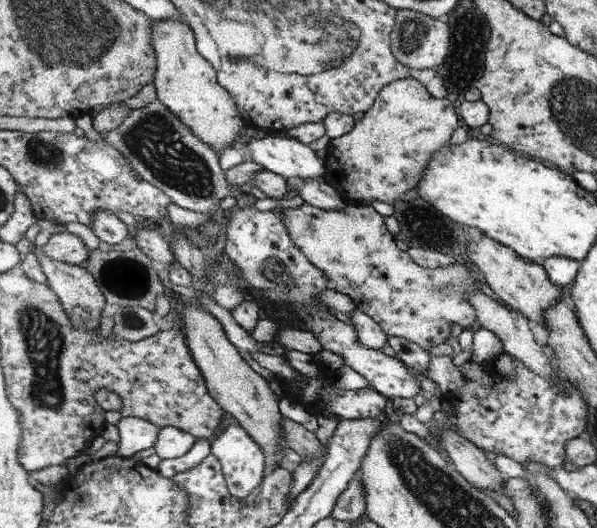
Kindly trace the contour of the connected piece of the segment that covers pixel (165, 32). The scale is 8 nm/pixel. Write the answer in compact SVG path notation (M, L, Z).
M178 19L154 20L151 26L151 45L158 59L158 69L152 82L158 95L157 100L167 106L176 118L180 118L196 138L220 154L238 138L242 138L244 146L248 146L252 140L266 136L264 132L258 132L252 137L244 135L248 125L240 117L236 100L232 99L228 90L220 86L212 63L200 54L195 31L190 25Z

